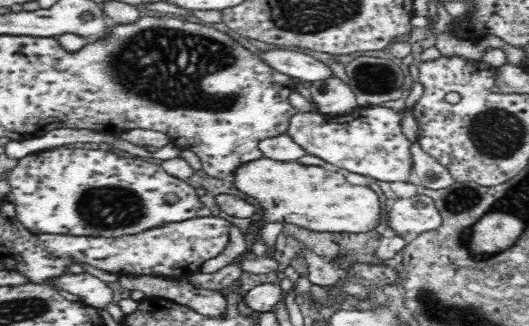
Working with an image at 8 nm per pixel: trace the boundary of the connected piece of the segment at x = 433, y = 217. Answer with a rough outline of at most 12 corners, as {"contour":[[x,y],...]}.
{"contour":[[431,198],[395,200],[386,222],[410,242],[441,225]]}

